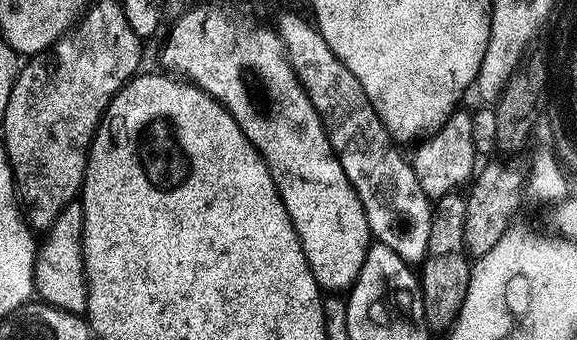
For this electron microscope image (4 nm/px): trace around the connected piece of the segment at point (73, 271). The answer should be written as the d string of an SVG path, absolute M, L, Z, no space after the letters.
M75 200L67 207L63 207L63 211L54 219L53 226L48 229L44 234L45 242L42 240L37 246L37 258L33 264L33 287L36 293L36 296L40 298L46 306L52 307L54 305L57 309L62 309L65 313L77 313L73 315L81 315L88 310L89 307L89 287L85 284L85 260L83 259L83 251L81 250L81 232L83 231L83 211L81 210L80 200Z

